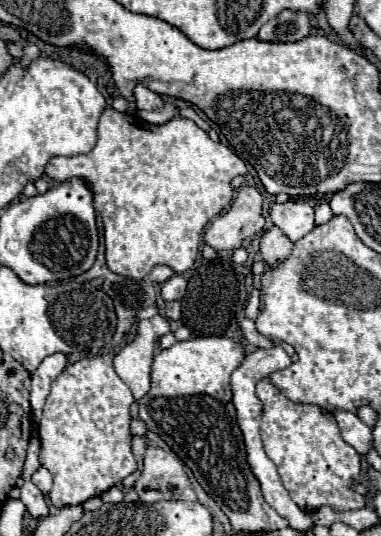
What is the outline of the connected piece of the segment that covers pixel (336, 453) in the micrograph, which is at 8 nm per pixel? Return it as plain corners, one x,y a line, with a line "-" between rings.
267,378
257,384
257,396
263,402
259,428
265,454
275,462
293,502
305,512
313,512
325,504
341,512
363,508
365,498
351,490
351,484
359,482
361,456
341,438
335,416
331,412
321,412
321,408
313,404
289,402

